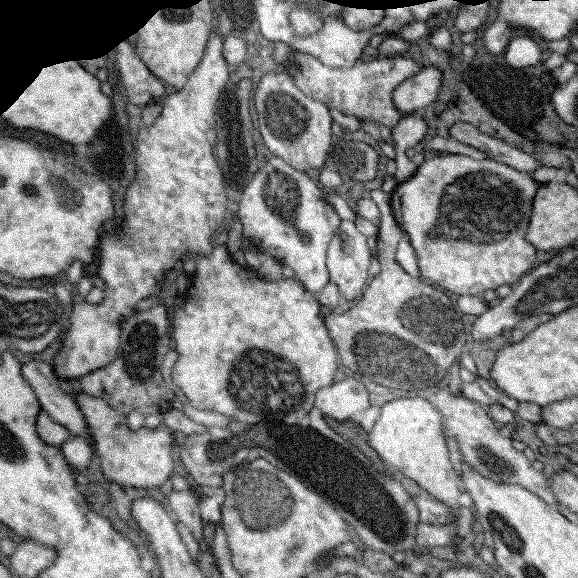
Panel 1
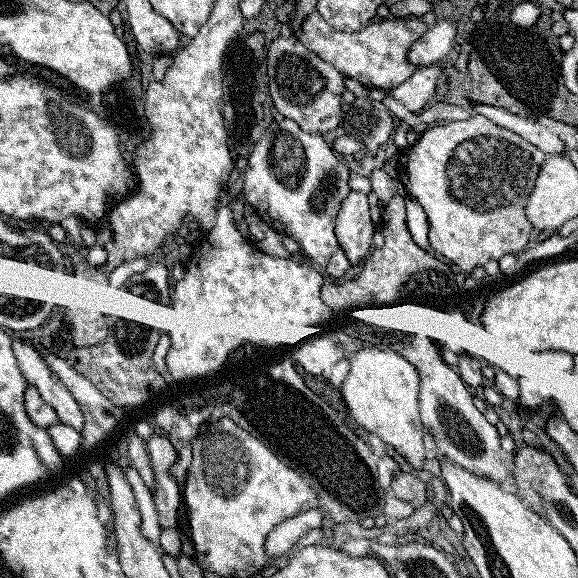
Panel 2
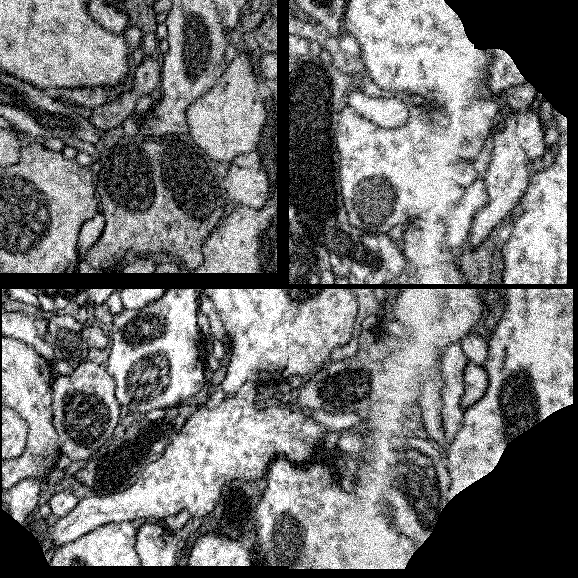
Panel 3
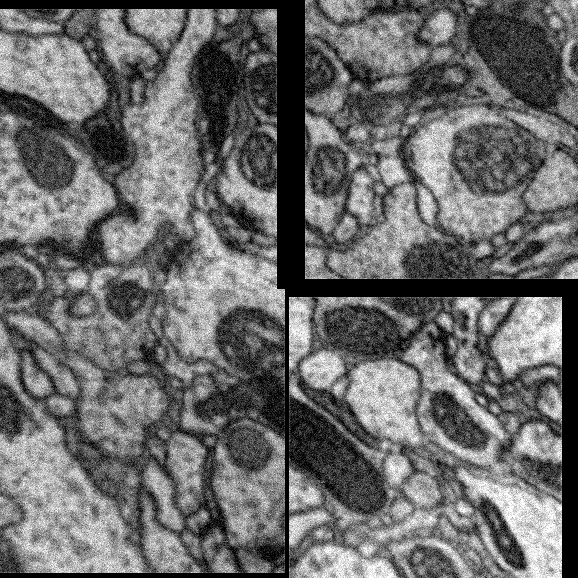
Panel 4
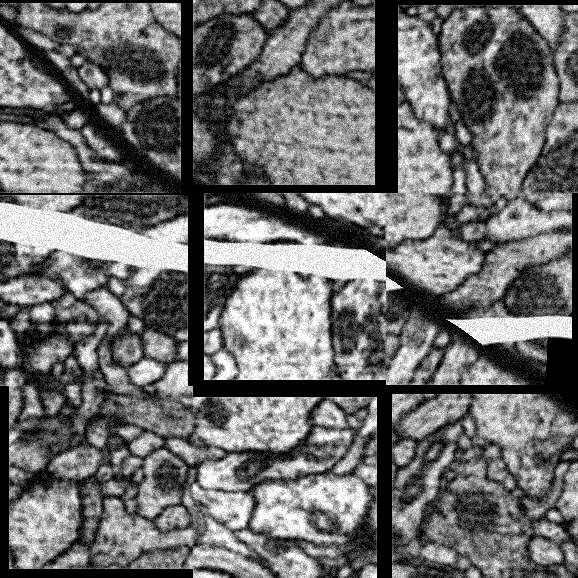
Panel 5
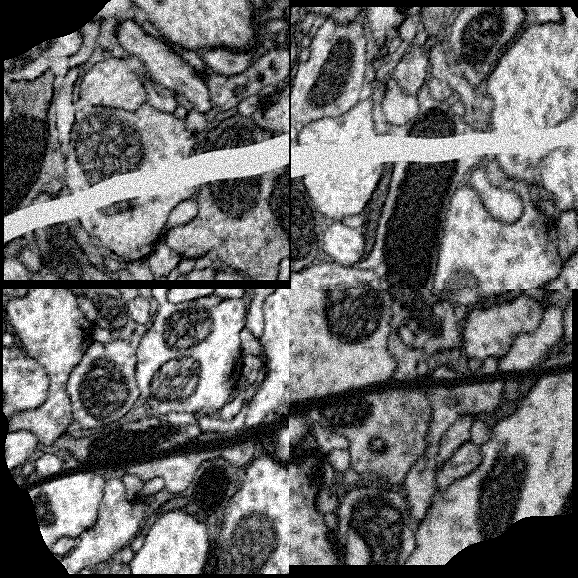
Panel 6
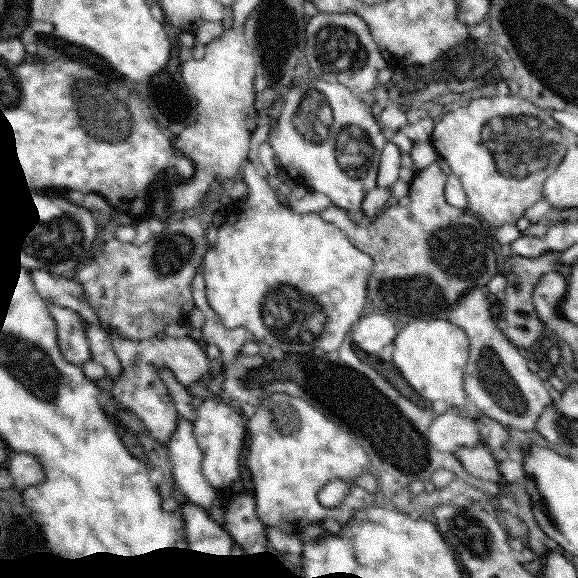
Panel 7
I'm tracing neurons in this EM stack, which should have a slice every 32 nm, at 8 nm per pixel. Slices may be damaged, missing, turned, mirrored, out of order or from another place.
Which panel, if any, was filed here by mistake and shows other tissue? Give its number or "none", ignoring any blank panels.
5

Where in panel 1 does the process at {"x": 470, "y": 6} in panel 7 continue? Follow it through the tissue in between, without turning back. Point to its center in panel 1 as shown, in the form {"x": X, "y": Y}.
{"x": 419, "y": 91}

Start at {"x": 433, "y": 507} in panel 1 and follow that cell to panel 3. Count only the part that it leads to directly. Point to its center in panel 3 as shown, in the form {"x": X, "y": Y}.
{"x": 270, "y": 35}

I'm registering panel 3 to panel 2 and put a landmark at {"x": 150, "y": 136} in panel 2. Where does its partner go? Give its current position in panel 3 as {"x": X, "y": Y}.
{"x": 234, "y": 486}

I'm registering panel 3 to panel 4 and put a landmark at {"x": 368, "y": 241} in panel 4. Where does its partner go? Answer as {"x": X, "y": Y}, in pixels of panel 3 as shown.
{"x": 153, "y": 248}

